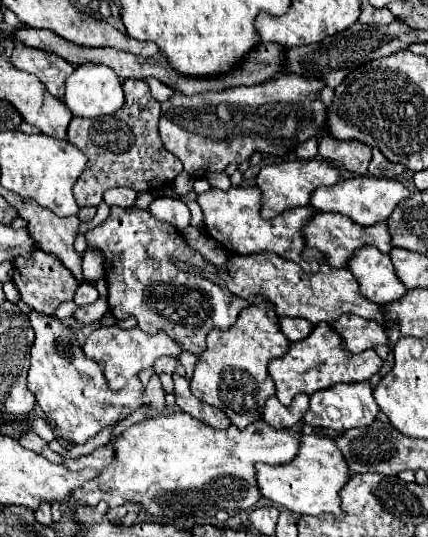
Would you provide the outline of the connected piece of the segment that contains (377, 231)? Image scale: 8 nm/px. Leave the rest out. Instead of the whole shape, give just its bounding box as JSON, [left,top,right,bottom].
[303,213,391,267]

